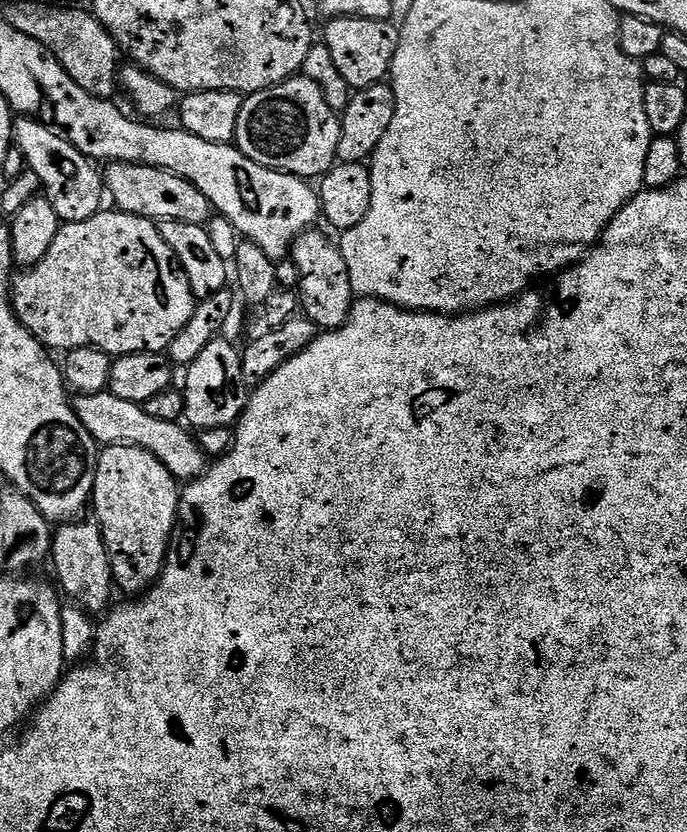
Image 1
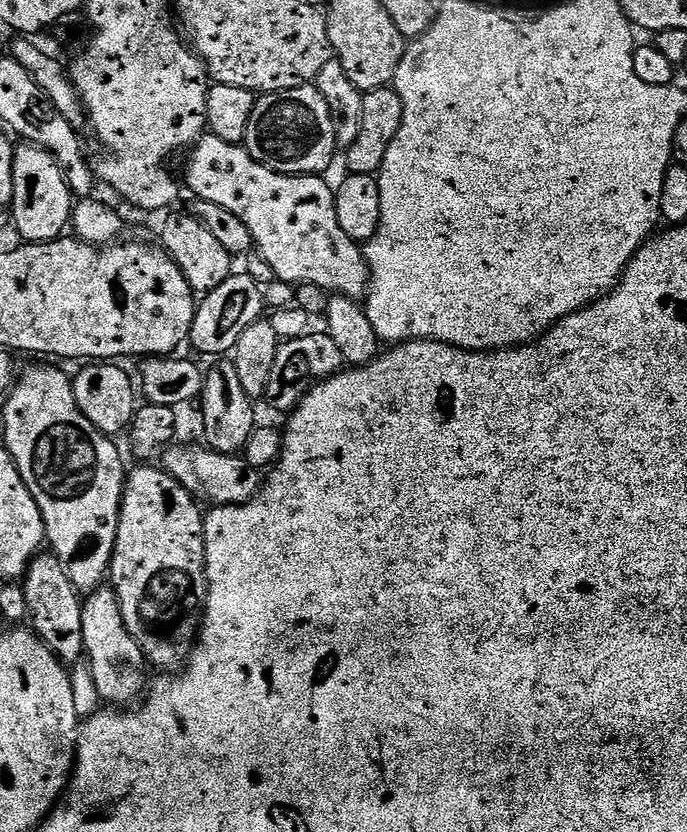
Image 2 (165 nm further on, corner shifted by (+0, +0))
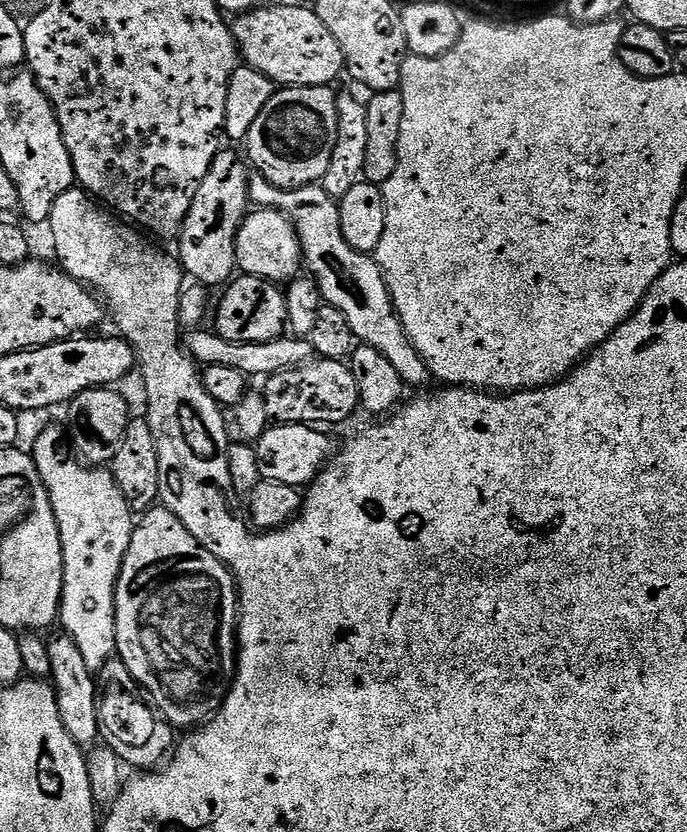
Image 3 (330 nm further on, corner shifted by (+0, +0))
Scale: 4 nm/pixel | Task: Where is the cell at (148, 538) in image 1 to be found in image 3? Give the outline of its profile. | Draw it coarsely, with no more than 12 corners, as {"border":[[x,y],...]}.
{"border":[[168,508],[133,527],[116,656],[177,729],[236,674],[238,585]]}

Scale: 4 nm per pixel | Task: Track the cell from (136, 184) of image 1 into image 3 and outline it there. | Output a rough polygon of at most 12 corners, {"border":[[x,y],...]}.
{"border":[[257,207],[236,239],[243,275],[291,282],[302,272],[296,227]]}

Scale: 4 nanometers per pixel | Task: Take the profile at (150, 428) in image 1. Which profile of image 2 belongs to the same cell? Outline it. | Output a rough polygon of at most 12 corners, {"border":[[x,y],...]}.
{"border":[[163,453],[162,467],[209,505],[246,504],[262,472],[236,454]]}

